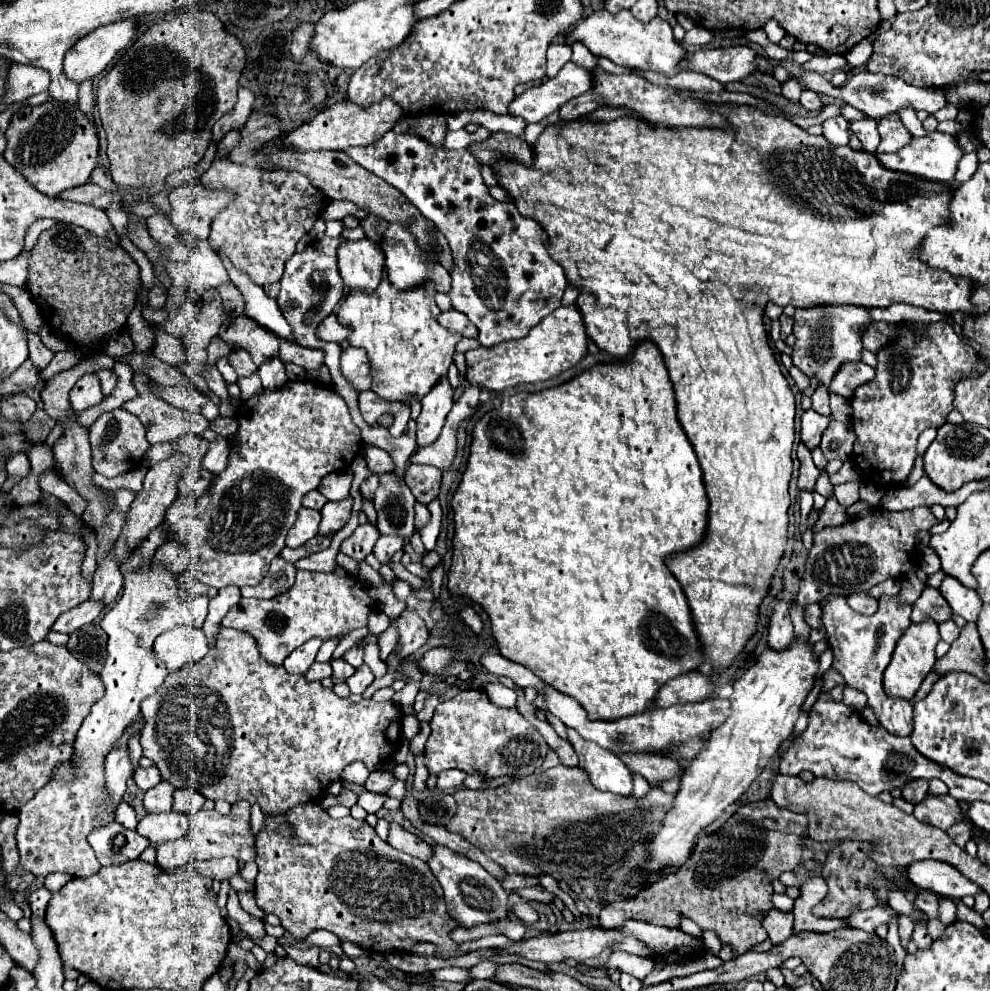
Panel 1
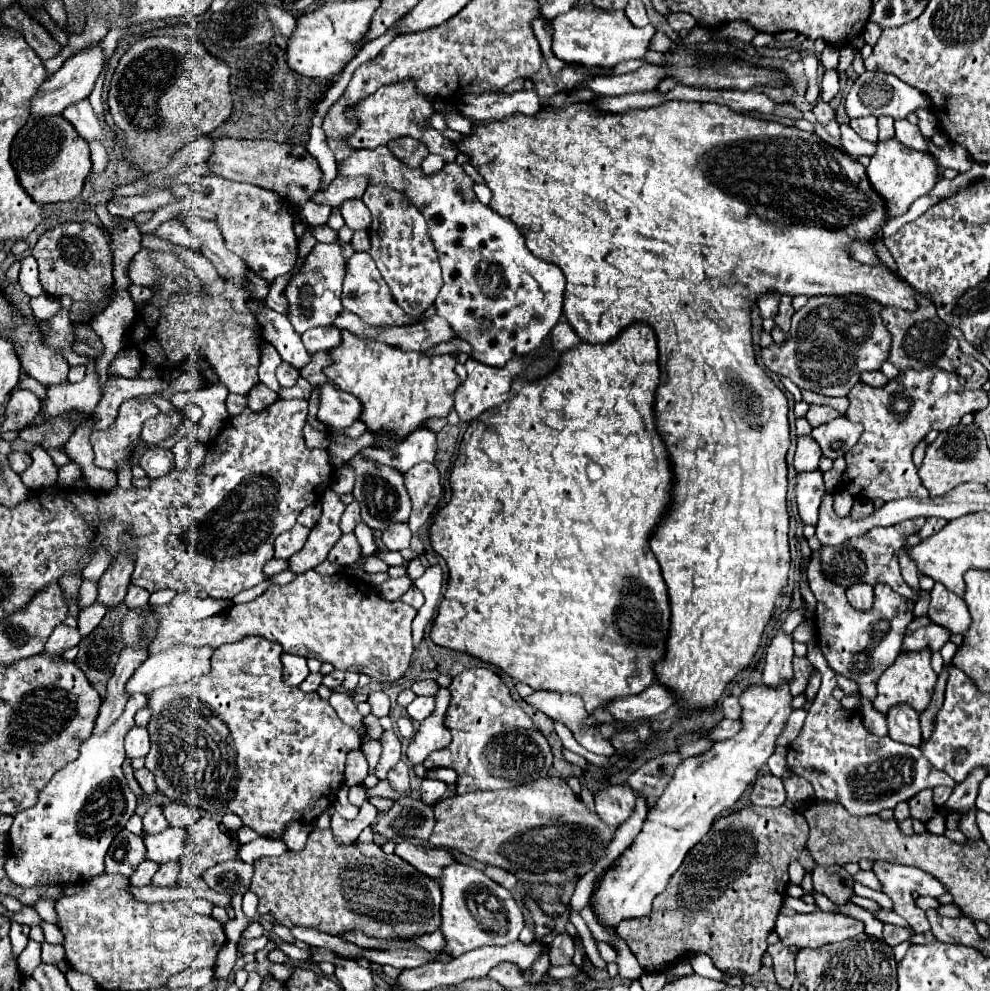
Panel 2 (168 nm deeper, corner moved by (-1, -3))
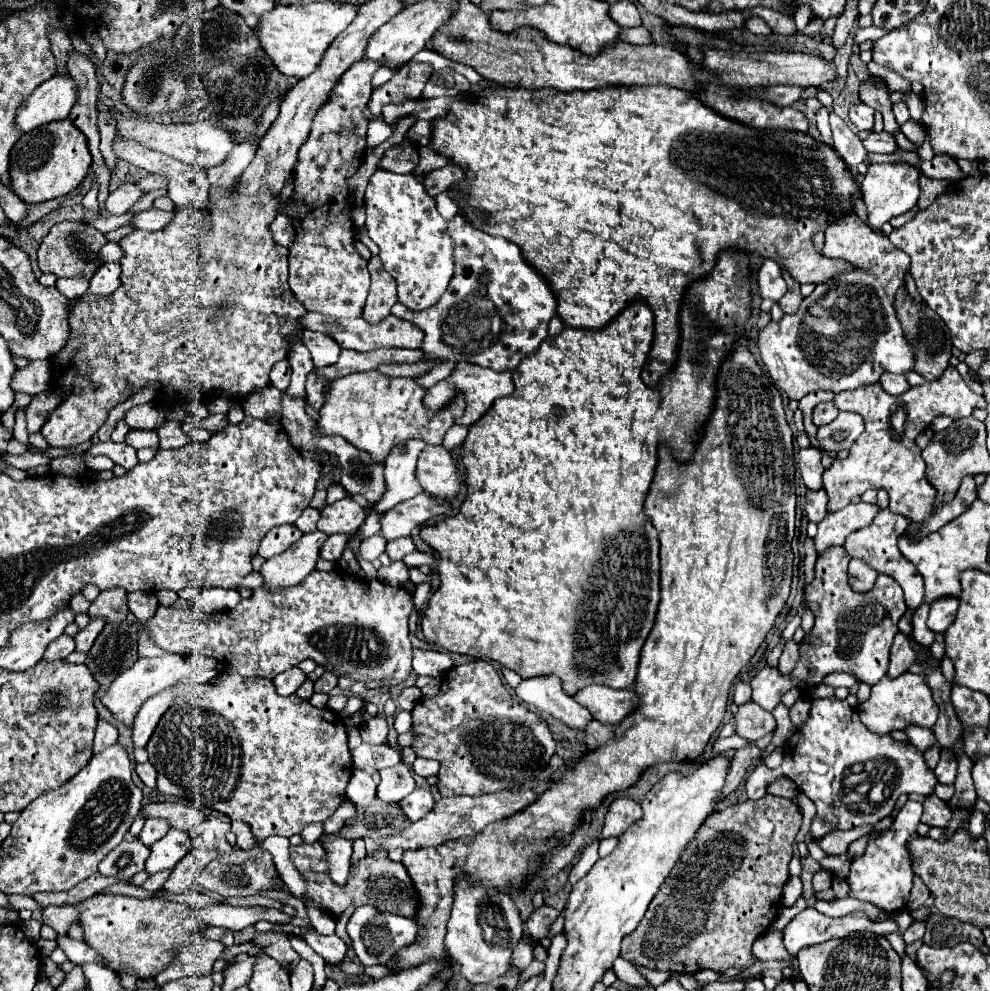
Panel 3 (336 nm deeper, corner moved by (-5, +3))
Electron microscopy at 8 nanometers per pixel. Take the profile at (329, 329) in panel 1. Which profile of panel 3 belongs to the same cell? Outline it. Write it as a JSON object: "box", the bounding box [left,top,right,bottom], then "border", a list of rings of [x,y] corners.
{"box":[303,330,341,366],"border":[[[303,330],[303,342],[309,348],[315,366],[335,364],[335,360],[341,354],[341,348],[335,344],[335,340],[331,340],[329,336],[323,336],[321,332]]]}

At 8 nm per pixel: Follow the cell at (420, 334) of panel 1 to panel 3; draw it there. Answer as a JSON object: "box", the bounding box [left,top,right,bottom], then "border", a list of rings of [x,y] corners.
{"box":[319,370,465,462],"border":[[[379,370],[353,372],[349,376],[329,382],[325,390],[325,404],[319,410],[319,430],[323,434],[339,434],[353,446],[367,450],[377,462],[383,462],[395,444],[411,438],[421,438],[427,444],[441,444],[447,428],[465,410],[463,394],[457,392],[449,404],[439,408],[435,416],[427,416],[431,410],[423,404],[427,388],[417,384],[417,378],[393,378]]]}

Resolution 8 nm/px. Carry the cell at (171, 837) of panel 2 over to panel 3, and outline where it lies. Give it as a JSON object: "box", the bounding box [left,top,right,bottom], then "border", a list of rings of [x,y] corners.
{"box":[145,828,191,874],"border":[[[171,828],[161,840],[151,846],[151,856],[147,858],[145,870],[155,874],[159,870],[173,870],[175,864],[191,850],[191,838],[187,832]]]}

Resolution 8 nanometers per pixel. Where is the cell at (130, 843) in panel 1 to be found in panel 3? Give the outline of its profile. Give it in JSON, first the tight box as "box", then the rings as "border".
{"box":[99,836,149,878],"border":[[[127,836],[119,846],[115,846],[105,860],[99,864],[99,872],[105,876],[117,878],[133,878],[137,872],[145,868],[145,860],[149,858],[149,848],[133,836]]]}

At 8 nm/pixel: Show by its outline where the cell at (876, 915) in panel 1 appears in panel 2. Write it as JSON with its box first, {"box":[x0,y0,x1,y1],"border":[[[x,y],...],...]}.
{"box":[775,914,863,948],"border":[[[795,914],[795,916],[779,916],[775,932],[783,946],[801,948],[819,948],[823,944],[843,942],[847,938],[855,938],[863,932],[863,922],[843,916],[843,914]]]}

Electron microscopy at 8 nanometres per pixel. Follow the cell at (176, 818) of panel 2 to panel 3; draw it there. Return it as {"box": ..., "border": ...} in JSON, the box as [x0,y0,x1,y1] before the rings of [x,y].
{"box":[143,802,205,832],"border":[[[161,802],[161,804],[147,804],[143,808],[145,818],[159,816],[169,820],[171,828],[179,828],[189,832],[191,828],[199,826],[205,820],[205,814],[193,806],[187,806],[183,802]]]}

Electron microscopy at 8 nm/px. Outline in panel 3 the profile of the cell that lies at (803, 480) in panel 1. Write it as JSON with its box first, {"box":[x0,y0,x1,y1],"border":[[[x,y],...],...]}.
{"box":[805,490,827,524],"border":[[[807,490],[805,494],[805,512],[809,522],[819,524],[827,516],[827,494],[825,490]]]}

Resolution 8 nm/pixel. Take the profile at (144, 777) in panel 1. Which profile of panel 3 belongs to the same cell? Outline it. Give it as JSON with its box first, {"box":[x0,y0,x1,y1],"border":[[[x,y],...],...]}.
{"box":[137,762,157,788],"border":[[[145,762],[145,764],[137,764],[137,774],[139,774],[139,778],[141,778],[141,782],[145,784],[145,786],[149,786],[149,788],[155,788],[155,780],[157,780],[157,772],[155,772],[155,768],[153,768],[153,764],[151,762]]]}

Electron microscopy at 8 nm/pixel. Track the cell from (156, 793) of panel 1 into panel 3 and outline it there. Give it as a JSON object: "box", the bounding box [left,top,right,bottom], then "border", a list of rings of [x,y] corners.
{"box":[139,820,169,846],"border":[[[145,820],[145,826],[143,826],[141,834],[139,834],[139,840],[143,840],[143,844],[151,846],[161,836],[165,836],[167,830],[169,830],[167,820]]]}

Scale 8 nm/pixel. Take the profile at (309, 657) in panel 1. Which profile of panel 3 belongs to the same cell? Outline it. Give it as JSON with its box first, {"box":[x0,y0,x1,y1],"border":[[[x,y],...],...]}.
{"box":[273,666,307,696],"border":[[[291,666],[287,672],[281,672],[279,676],[275,676],[273,682],[281,696],[289,696],[305,682],[305,678],[307,678],[307,674],[299,666]]]}

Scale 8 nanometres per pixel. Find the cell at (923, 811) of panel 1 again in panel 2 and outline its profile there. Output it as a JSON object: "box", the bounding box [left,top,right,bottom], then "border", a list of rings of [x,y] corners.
{"box":[925,810,945,834],"border":[[[939,810],[935,814],[935,818],[931,818],[931,822],[927,822],[925,826],[927,826],[927,830],[931,834],[943,834],[943,830],[945,830],[945,816],[943,816],[943,812]]]}

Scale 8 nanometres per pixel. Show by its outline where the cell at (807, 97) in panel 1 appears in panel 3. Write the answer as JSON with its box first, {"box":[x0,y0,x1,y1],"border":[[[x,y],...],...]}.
{"box":[831,112,867,168],"border":[[[831,112],[831,130],[833,130],[833,148],[839,152],[839,156],[847,162],[849,168],[855,168],[857,164],[865,162],[867,152],[861,140],[835,112]]]}

